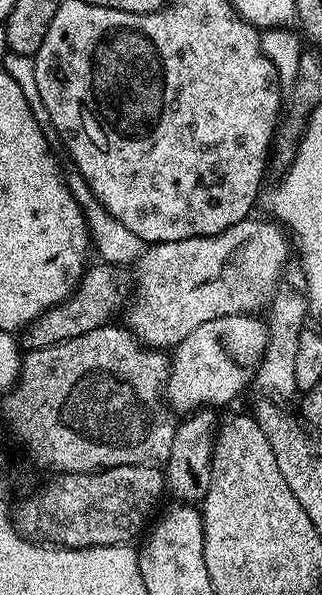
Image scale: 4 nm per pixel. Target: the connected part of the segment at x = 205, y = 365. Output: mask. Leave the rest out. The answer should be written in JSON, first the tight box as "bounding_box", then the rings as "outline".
{"bounding_box":[165,314,267,416],"outline":[[[255,314],[217,316],[217,320],[209,320],[201,324],[201,328],[189,332],[189,336],[185,336],[185,340],[181,340],[179,345],[174,347],[169,358],[165,397],[172,411],[186,416],[200,408],[220,408],[219,406],[225,405],[226,402],[233,401],[246,386],[252,385],[266,347],[267,324],[262,317]]]}

